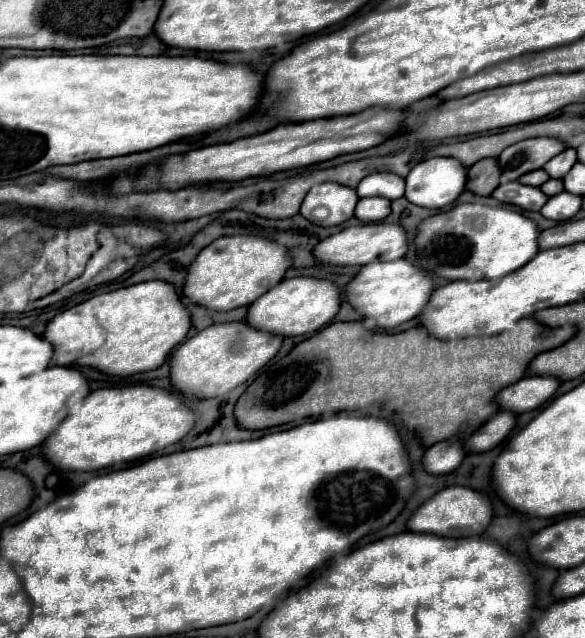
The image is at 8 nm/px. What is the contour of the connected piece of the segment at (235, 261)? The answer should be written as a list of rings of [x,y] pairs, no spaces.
[[[233,235],[221,237],[207,245],[189,265],[183,297],[191,303],[207,307],[209,311],[231,311],[251,305],[265,291],[283,281],[285,271],[291,265],[291,255],[285,245],[257,235]]]

